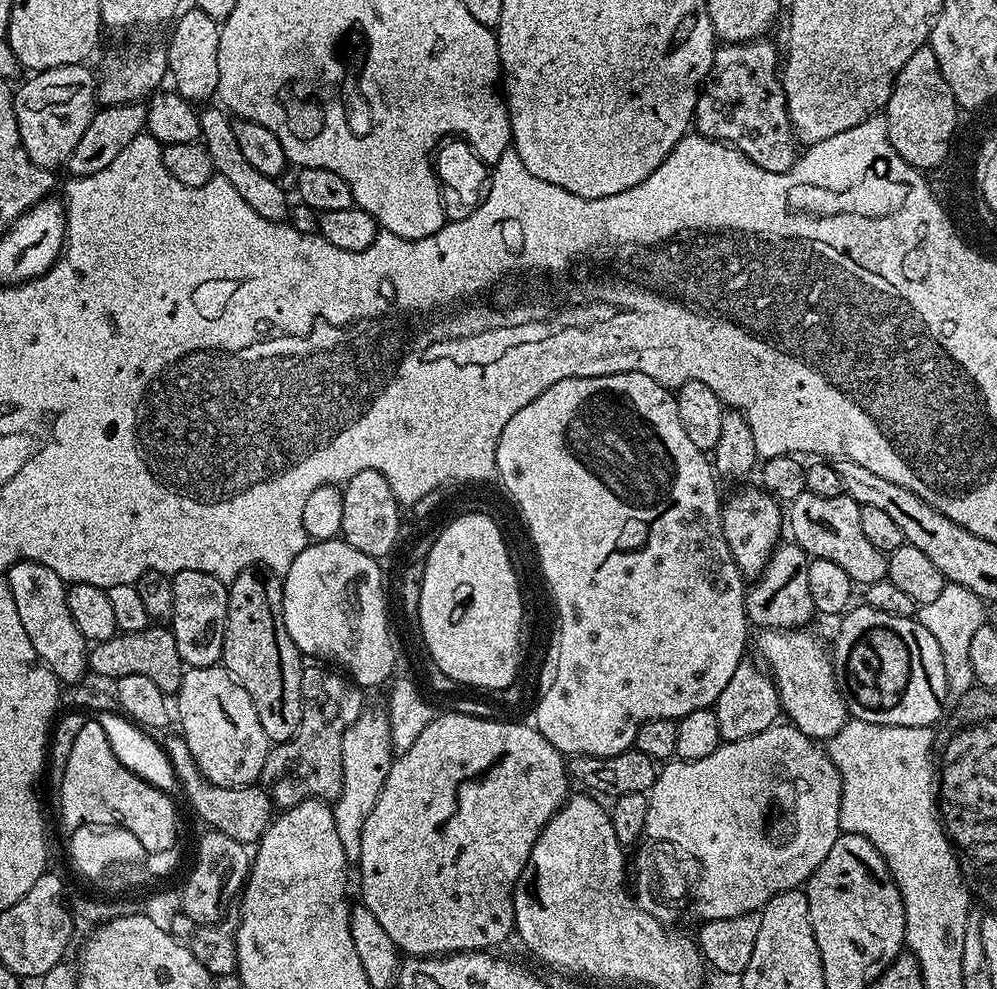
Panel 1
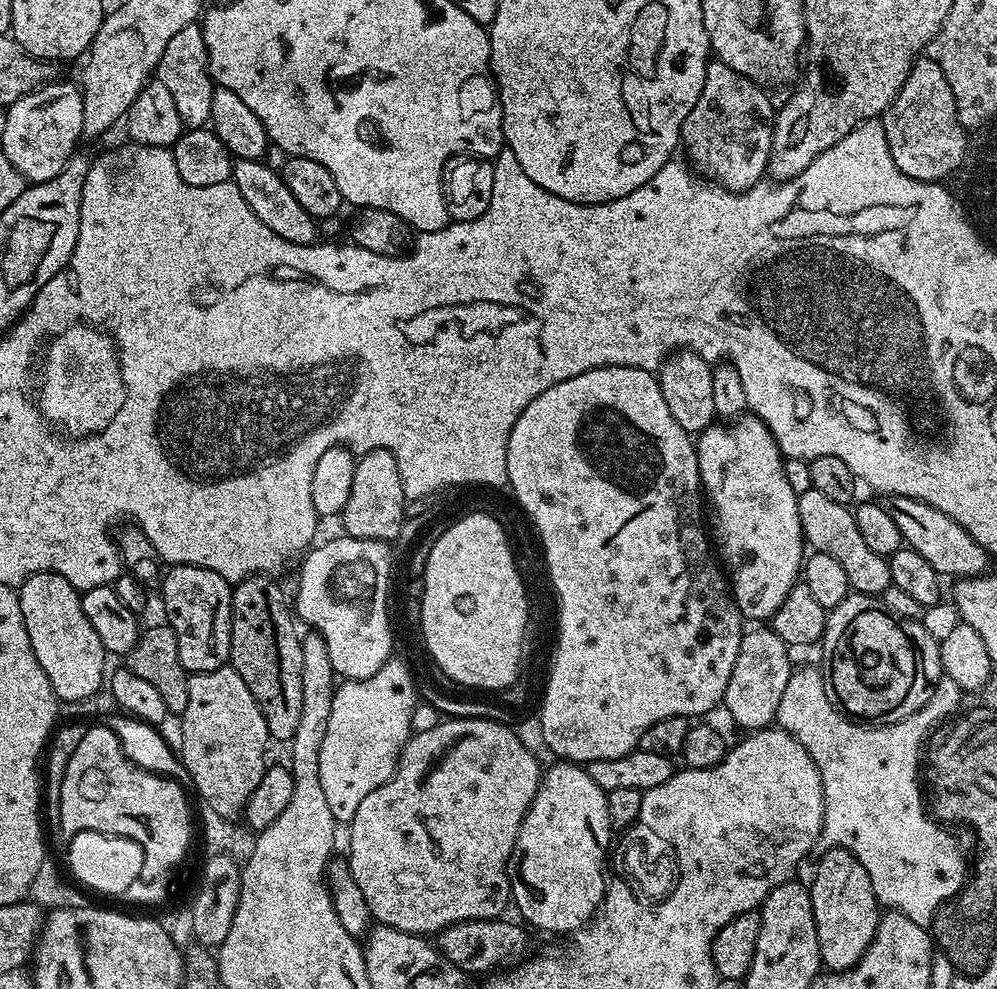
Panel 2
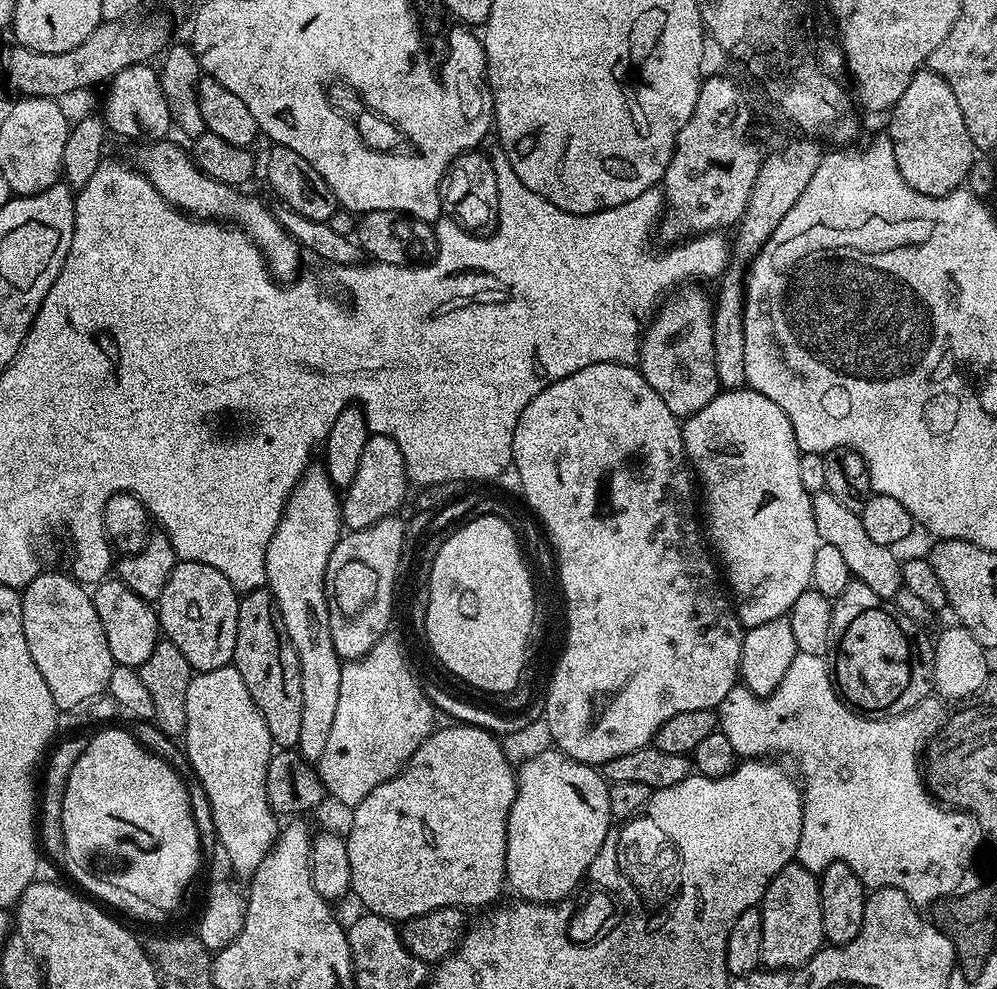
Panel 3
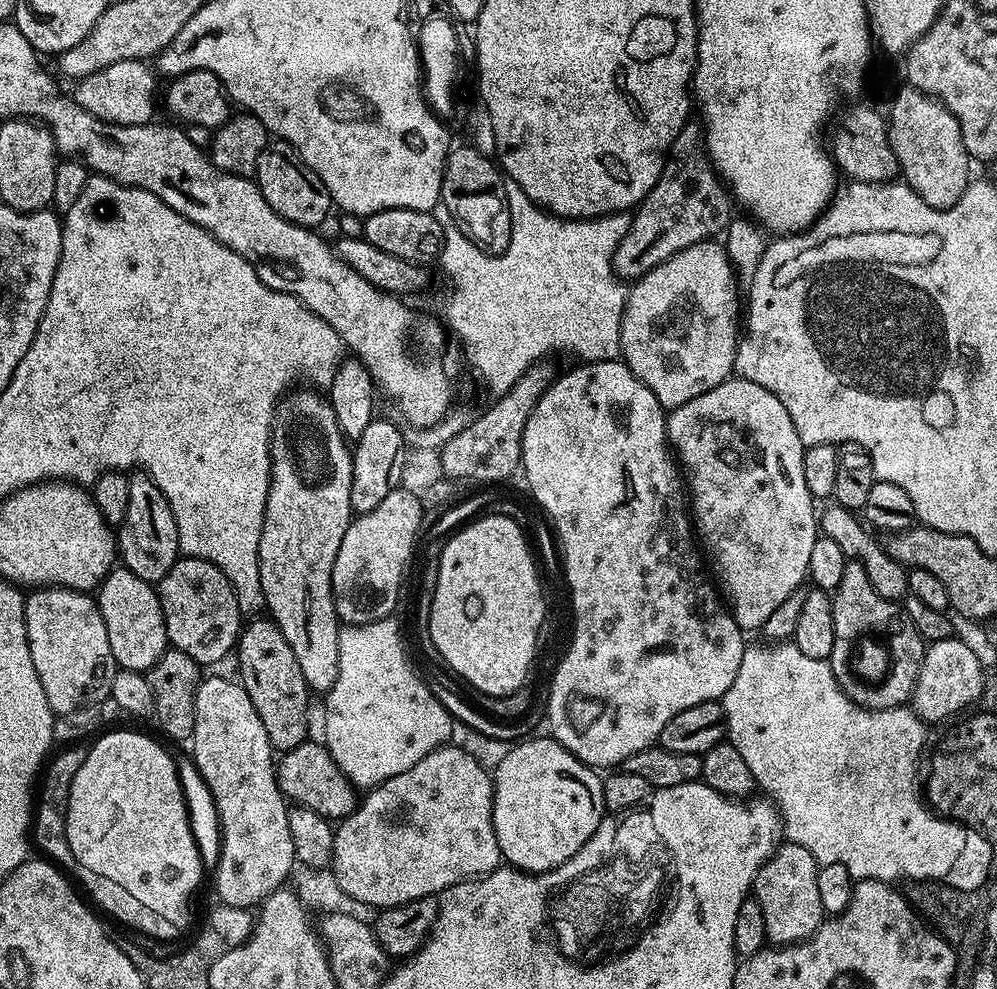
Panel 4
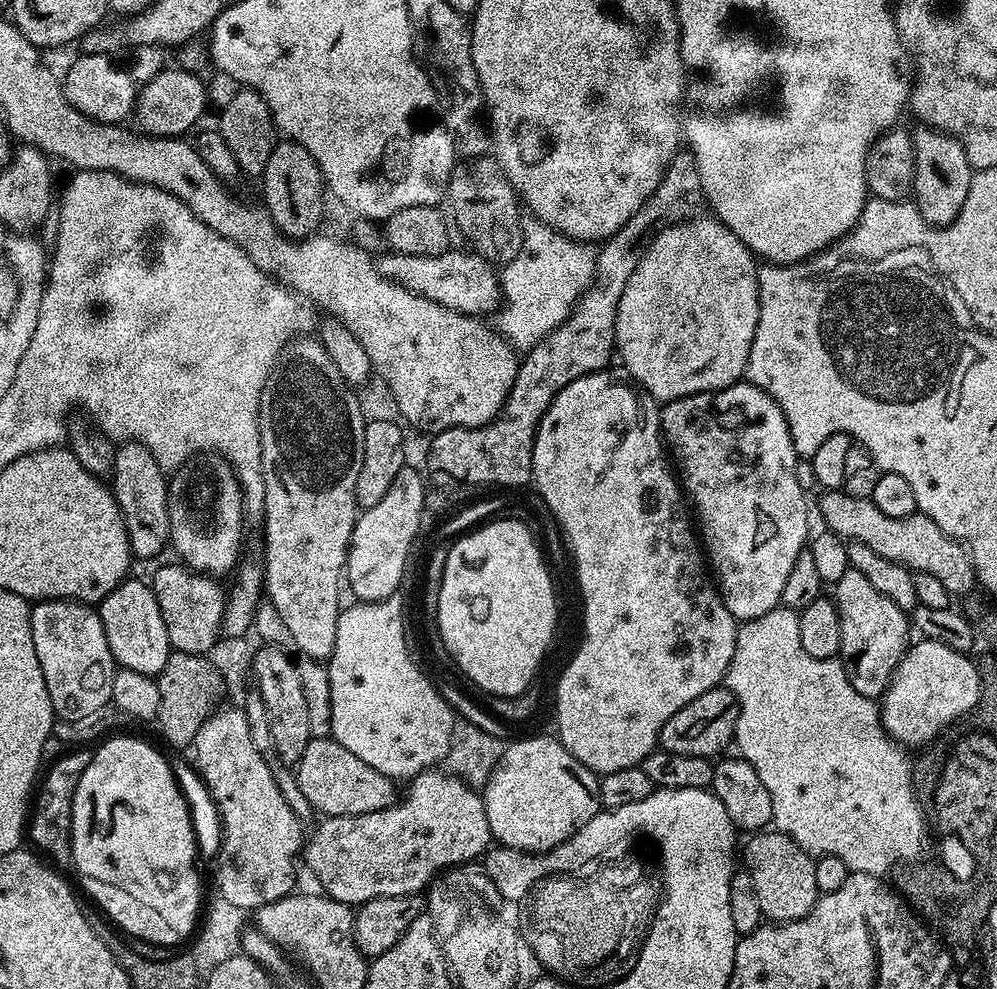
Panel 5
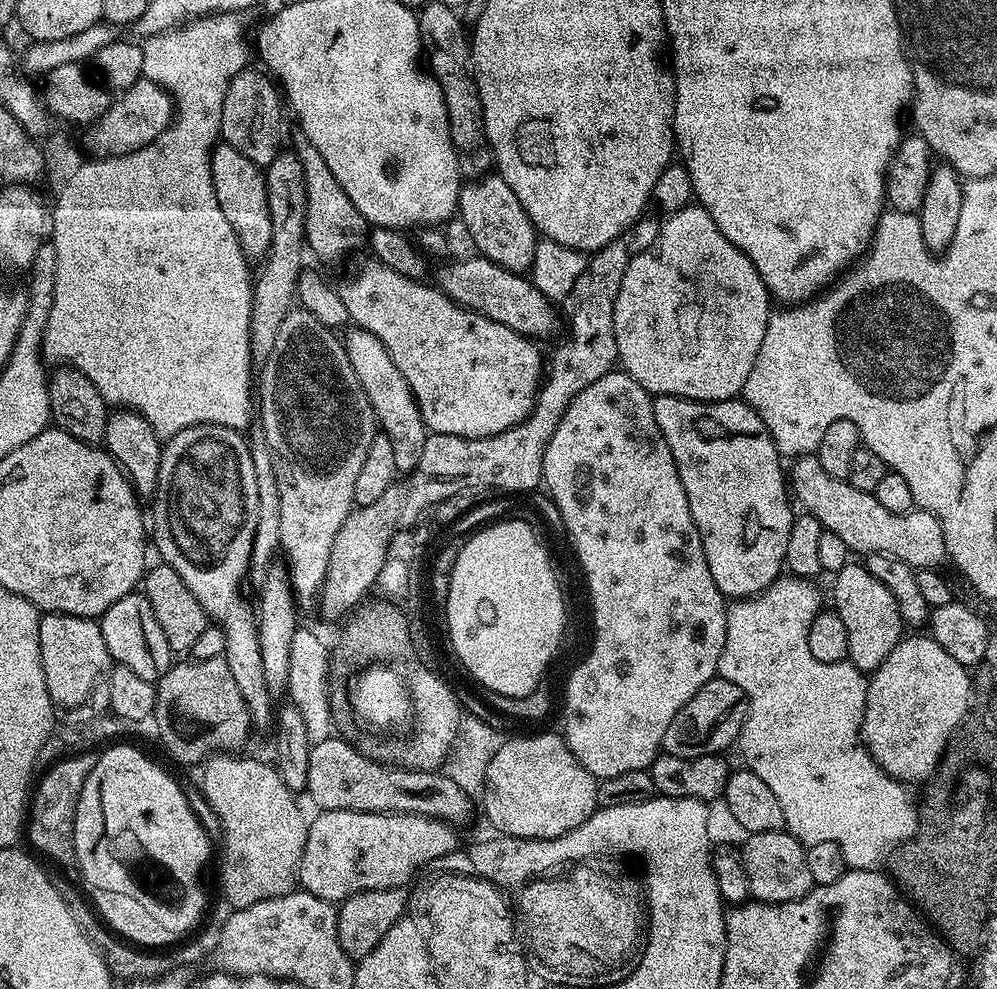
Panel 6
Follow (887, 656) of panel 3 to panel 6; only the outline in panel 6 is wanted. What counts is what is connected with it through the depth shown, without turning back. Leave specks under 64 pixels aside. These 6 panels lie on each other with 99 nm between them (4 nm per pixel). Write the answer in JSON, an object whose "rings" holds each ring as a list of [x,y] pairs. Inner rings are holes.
{"rings":[[[850,562],[841,572],[835,573],[832,584],[832,600],[838,618],[846,626],[846,642],[848,643],[848,660],[859,672],[871,674],[894,650],[896,643],[905,635],[906,625],[900,616],[898,602],[894,602],[894,594],[870,574],[863,563]]]}

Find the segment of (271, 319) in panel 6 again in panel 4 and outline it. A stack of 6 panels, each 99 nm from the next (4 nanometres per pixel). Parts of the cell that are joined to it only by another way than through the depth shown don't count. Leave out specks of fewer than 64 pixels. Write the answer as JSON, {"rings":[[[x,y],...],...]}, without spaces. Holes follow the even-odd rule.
{"rings":[[[273,139],[264,147],[262,158],[258,158],[254,179],[262,190],[262,198],[274,206],[279,216],[298,226],[319,229],[328,211],[333,211],[334,205],[322,178],[318,178],[318,174],[314,174],[314,170],[302,162],[302,154],[298,154],[298,150],[294,150],[294,146],[285,140]]]}

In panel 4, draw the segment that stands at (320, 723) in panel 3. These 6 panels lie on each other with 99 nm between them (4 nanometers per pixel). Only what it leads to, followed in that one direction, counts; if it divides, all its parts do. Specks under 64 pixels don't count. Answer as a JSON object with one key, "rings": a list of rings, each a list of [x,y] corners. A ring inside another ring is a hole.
{"rings":[[[319,391],[287,393],[276,405],[276,416],[272,420],[272,481],[264,507],[264,521],[262,522],[262,538],[256,546],[256,559],[258,561],[258,592],[264,595],[268,603],[270,618],[280,627],[280,632],[290,642],[290,650],[294,650],[294,658],[298,658],[298,666],[302,666],[302,678],[306,678],[309,689],[313,693],[327,694],[338,678],[338,638],[341,625],[338,623],[336,607],[332,601],[332,571],[334,558],[338,558],[338,546],[342,546],[342,534],[354,519],[352,503],[350,502],[350,482],[352,481],[352,448],[345,440],[342,430],[338,426],[331,403]]]}

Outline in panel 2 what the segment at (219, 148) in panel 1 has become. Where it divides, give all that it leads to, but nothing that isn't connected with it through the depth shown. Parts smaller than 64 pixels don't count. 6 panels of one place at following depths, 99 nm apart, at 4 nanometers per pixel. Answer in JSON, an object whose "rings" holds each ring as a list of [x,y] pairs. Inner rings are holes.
{"rings":[[[236,160],[232,165],[232,181],[236,183],[238,194],[246,198],[246,206],[258,214],[258,218],[278,238],[286,238],[286,242],[294,242],[298,246],[315,244],[318,240],[318,221],[315,216],[306,214],[301,204],[290,194],[290,186],[286,186],[283,175],[276,172],[264,160]]]}

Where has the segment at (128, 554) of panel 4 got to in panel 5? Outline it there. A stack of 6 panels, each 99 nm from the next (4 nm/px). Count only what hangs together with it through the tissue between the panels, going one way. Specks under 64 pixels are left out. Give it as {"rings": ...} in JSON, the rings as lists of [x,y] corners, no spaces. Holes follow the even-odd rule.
{"rings":[[[124,442],[117,447],[110,487],[126,526],[133,557],[148,560],[169,547],[170,514],[168,513],[169,477],[158,458],[146,446]]]}

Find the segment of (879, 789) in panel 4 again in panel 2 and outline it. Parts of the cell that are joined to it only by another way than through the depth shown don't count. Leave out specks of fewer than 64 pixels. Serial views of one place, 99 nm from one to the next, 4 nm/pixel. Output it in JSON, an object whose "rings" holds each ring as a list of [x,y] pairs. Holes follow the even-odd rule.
{"rings":[[[797,667],[793,671],[790,682],[786,682],[786,691],[782,694],[782,702],[778,702],[775,723],[783,728],[785,732],[790,733],[806,749],[810,754],[810,758],[814,758],[814,766],[818,766],[818,774],[822,778],[822,790],[824,791],[824,821],[820,831],[820,840],[824,844],[823,847],[825,849],[845,848],[846,851],[852,852],[854,858],[858,858],[858,862],[862,862],[862,866],[866,866],[866,874],[870,874],[870,882],[874,886],[874,894],[885,909],[906,914],[906,918],[912,919],[913,922],[918,922],[925,926],[931,925],[934,914],[938,909],[964,887],[966,883],[966,860],[962,855],[961,849],[960,852],[956,849],[956,844],[952,841],[955,839],[949,833],[926,823],[922,784],[921,781],[920,784],[916,781],[916,775],[919,772],[921,775],[922,772],[922,749],[925,747],[926,741],[941,724],[947,721],[948,717],[956,715],[962,704],[962,690],[958,686],[958,682],[941,678],[937,682],[936,689],[933,690],[931,698],[926,702],[926,706],[922,706],[922,710],[918,710],[914,714],[910,714],[893,724],[869,726],[845,716],[843,712],[834,707],[833,701],[830,699],[829,689],[826,687],[825,673],[819,667],[816,668]]]}

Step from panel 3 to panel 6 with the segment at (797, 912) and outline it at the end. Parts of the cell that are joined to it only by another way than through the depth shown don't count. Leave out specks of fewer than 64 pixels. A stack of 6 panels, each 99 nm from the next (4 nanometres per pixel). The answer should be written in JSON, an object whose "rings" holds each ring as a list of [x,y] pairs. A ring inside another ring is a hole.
{"rings":[[[787,830],[754,833],[747,837],[742,855],[746,866],[746,878],[750,878],[750,890],[757,901],[766,904],[782,904],[802,898],[814,885],[810,878],[810,866],[806,866],[806,848]]]}

